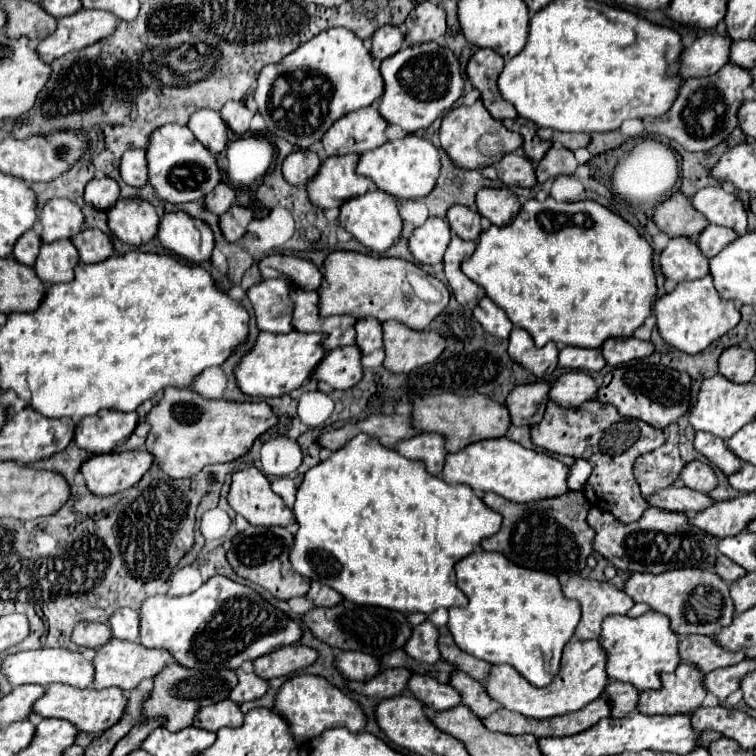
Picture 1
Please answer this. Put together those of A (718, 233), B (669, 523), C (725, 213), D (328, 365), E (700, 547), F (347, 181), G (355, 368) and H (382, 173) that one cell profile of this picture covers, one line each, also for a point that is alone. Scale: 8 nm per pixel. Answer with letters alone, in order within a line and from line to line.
A
B E
C
D G
F
H

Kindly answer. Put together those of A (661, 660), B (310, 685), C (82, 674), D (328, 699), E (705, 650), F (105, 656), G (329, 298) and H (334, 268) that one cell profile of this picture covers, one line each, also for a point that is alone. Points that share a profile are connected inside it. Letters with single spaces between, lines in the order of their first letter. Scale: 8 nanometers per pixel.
A
B D
C
E
F
G H

